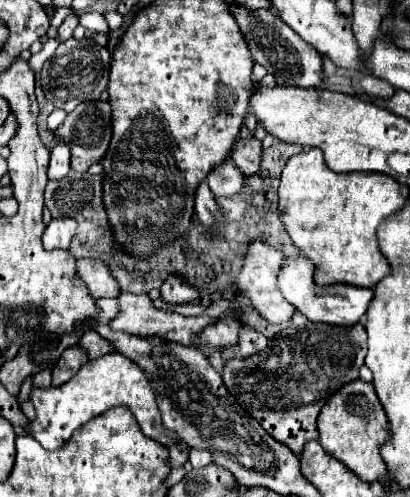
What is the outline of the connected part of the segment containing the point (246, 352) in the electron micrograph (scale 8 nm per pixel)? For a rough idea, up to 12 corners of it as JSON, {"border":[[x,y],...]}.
{"border":[[250,329],[240,333],[240,355],[256,355],[266,349],[268,339]]}

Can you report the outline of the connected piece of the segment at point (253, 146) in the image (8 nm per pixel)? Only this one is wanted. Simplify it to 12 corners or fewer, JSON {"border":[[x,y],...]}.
{"border":[[238,139],[232,161],[246,177],[254,175],[262,161],[262,141]]}

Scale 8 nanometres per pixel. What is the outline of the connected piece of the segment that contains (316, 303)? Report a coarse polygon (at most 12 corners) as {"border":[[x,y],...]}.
{"border":[[286,257],[280,291],[310,321],[360,323],[374,289],[318,287],[314,263]]}

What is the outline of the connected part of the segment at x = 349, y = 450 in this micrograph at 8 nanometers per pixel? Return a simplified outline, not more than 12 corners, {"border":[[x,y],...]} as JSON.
{"border":[[372,383],[334,391],[318,415],[324,451],[360,479],[388,473],[390,431]]}

